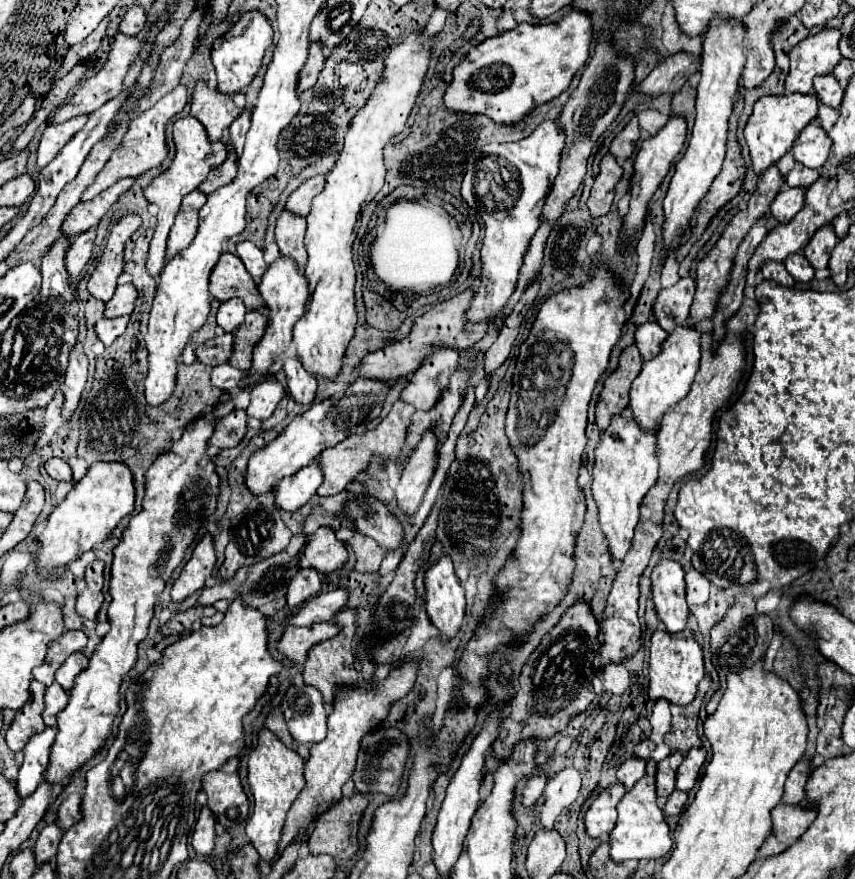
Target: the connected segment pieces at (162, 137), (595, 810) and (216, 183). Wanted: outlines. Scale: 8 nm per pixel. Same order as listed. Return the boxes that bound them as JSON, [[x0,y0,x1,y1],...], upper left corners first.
[[80,85,186,201],[584,783,626,839],[198,129,236,195]]

